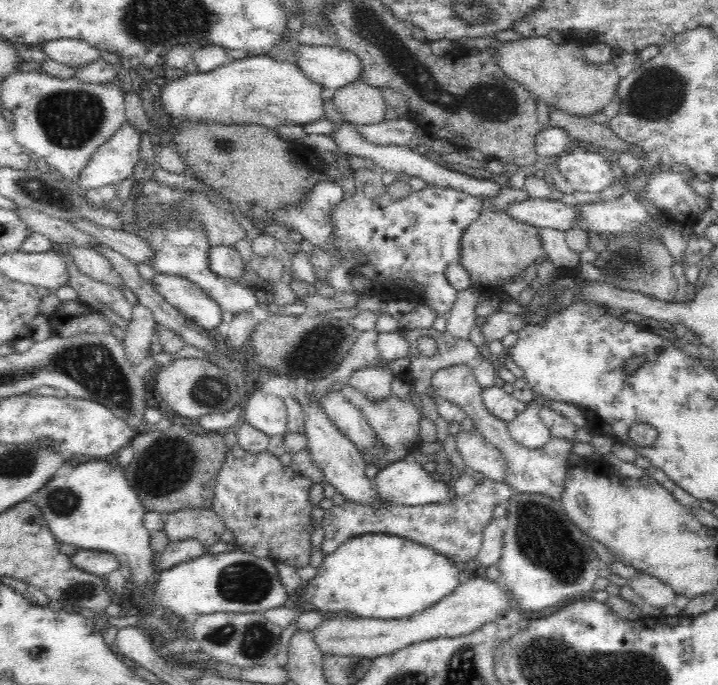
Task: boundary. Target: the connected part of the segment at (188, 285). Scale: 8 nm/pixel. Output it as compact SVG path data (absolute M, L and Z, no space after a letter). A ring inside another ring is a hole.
M157 274L151 281L152 287L168 301L178 312L182 313L190 322L200 326L205 331L215 332L217 326L227 317L222 312L220 305L208 296L197 284L173 274Z

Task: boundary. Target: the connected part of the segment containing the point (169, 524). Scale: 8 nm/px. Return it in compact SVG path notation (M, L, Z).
M184 508L166 515L163 531L169 541L198 540L207 550L222 541L226 525L212 508Z

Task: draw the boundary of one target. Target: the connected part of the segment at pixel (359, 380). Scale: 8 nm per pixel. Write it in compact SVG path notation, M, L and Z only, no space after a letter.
M385 363L382 366L352 372L348 383L359 390L368 402L376 404L376 402L384 402L386 398L392 396L390 386L392 386L393 377L394 374Z

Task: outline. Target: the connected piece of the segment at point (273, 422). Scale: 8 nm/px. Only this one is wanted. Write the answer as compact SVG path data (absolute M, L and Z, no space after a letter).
M256 389L243 400L242 409L243 423L253 426L269 437L287 430L287 410L282 398L263 394Z

